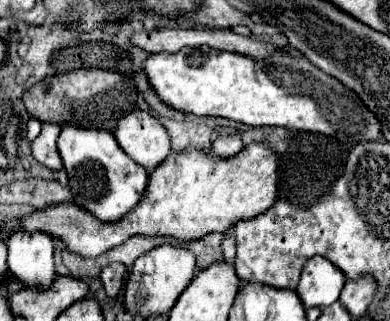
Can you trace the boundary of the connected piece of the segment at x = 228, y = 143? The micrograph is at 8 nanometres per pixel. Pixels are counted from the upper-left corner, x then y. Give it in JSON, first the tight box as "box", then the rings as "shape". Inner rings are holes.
{"box":[213,134,243,158],"shape":[[[219,134],[217,140],[213,142],[213,152],[223,158],[237,154],[241,148],[243,148],[243,142],[239,134]]]}

